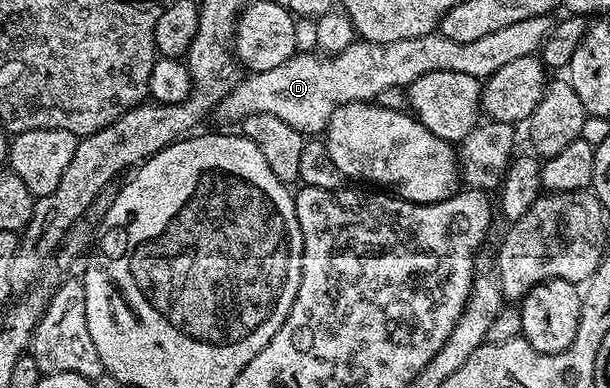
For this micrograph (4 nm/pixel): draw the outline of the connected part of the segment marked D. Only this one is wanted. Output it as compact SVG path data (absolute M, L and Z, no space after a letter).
M537 16L524 18L524 22L512 22L512 26L503 26L502 29L488 34L485 38L476 38L476 42L452 42L452 38L444 38L437 31L432 31L427 36L387 44L373 44L359 39L352 46L348 46L348 50L340 50L340 54L335 56L319 54L317 51L298 52L288 62L280 66L272 66L272 70L256 72L240 80L238 85L218 103L216 116L222 120L241 122L257 112L276 114L276 118L288 122L288 126L292 126L297 132L314 138L325 133L326 123L340 106L377 101L380 90L389 90L392 86L406 88L413 80L424 74L455 72L456 74L472 74L478 80L485 81L487 76L496 74L496 70L508 66L508 62L516 62L516 58L535 55L541 49L542 39L554 29L554 26L555 21L550 16Z

